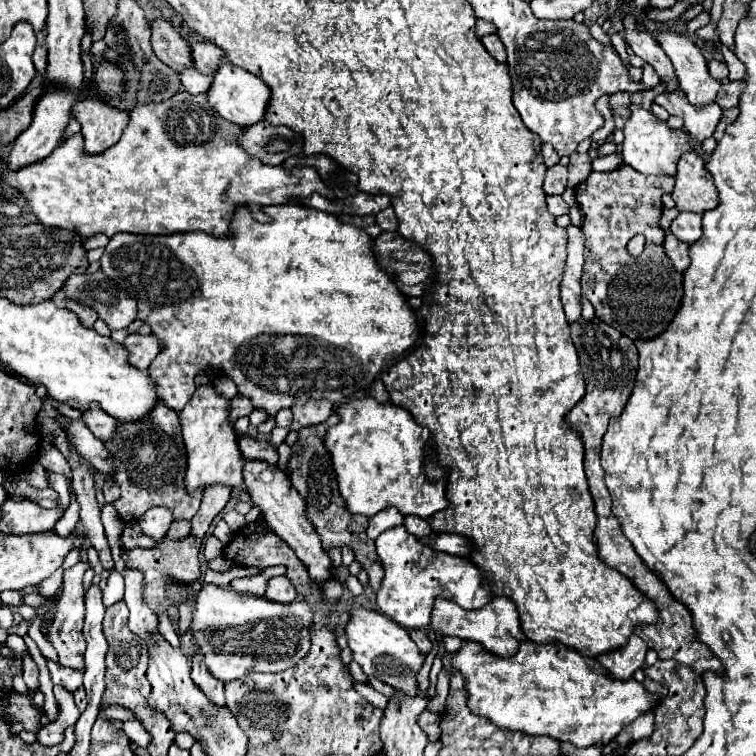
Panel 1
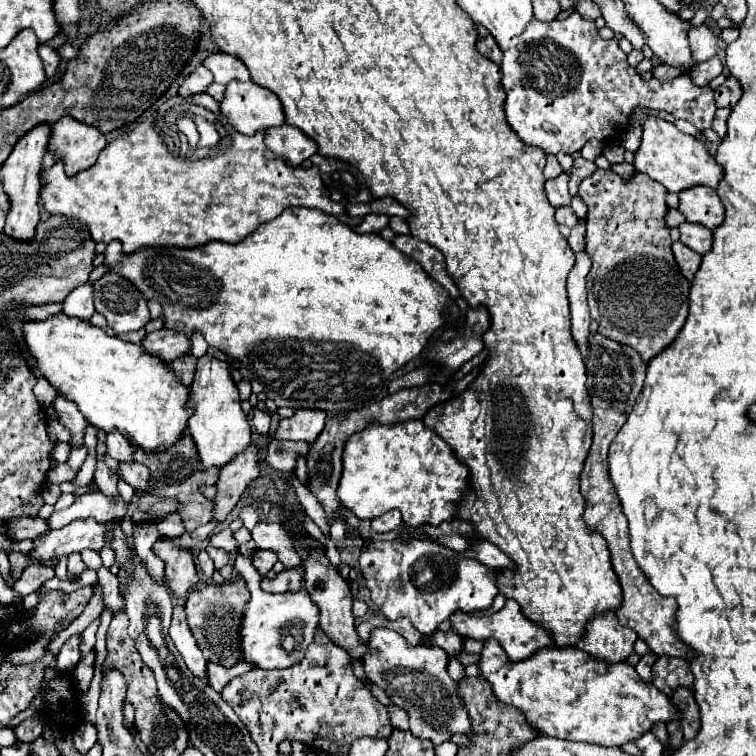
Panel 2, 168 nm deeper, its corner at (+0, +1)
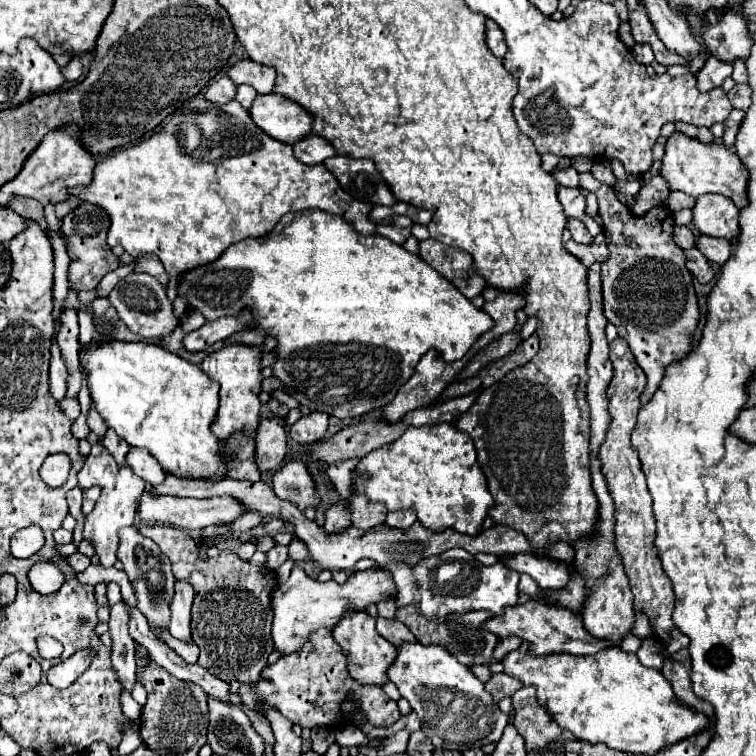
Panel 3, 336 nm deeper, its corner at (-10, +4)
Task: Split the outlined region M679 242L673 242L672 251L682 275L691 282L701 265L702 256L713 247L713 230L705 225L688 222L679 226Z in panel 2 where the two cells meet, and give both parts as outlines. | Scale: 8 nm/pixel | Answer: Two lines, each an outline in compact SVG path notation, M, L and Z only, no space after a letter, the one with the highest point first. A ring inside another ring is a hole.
M688 222L679 226L679 242L687 245L689 249L696 251L699 255L705 255L713 247L713 230L709 230L705 225L697 225Z
M673 242L671 248L680 272L691 282L698 272L703 255L699 255L681 242Z

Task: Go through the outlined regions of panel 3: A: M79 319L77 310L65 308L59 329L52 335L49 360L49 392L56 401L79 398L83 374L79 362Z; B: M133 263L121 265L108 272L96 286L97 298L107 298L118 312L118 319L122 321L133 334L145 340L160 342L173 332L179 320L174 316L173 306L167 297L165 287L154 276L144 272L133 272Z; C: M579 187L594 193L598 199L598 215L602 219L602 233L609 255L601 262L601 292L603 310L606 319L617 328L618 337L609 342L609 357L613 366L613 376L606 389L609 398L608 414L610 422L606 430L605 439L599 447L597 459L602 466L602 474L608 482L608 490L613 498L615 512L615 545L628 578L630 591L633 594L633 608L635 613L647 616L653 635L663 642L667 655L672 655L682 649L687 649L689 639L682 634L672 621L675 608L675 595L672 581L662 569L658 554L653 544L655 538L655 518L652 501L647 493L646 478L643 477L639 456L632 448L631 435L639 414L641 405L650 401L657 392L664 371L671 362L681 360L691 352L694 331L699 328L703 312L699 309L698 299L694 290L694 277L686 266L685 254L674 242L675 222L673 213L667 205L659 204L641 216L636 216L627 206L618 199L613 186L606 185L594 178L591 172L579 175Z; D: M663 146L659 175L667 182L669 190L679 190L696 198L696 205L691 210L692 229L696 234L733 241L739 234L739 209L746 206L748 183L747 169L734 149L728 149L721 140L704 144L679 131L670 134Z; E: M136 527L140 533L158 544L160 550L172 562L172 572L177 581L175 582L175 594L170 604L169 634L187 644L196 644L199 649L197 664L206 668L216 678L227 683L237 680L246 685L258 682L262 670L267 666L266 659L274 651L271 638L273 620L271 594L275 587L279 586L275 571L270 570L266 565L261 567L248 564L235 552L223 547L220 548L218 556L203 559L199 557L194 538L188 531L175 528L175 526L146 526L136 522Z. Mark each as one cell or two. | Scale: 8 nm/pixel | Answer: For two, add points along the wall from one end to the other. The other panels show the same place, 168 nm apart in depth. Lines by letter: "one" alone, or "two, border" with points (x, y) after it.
A: two, border (56, 332), (56, 341), (61, 353), (61, 359), (66, 368), (65, 397)
B: two, border (132, 272), (128, 273), (107, 296)
C: two, border (618, 337), (627, 344), (637, 365), (646, 377), (645, 386), (640, 395), (641, 404)
D: two, border (695, 197), (702, 193), (719, 193), (728, 197), (738, 209)
E: two, border (177, 581), (186, 581), (193, 590), (194, 597), (190, 608), (190, 634), (193, 642)

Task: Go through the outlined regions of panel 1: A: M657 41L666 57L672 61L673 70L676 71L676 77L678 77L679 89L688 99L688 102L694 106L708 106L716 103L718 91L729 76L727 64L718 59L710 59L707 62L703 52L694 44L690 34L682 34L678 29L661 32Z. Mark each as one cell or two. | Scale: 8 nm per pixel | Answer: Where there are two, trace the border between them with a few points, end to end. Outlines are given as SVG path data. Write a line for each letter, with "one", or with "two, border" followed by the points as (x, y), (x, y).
A: two, border (707, 62), (708, 72), (715, 79), (720, 79), (723, 82)

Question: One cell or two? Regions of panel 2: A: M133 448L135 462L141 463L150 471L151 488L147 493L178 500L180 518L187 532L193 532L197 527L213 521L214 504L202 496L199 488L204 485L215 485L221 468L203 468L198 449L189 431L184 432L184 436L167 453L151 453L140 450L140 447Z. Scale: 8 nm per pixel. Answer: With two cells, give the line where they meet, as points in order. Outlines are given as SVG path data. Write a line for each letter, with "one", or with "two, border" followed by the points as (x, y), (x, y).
A: one

